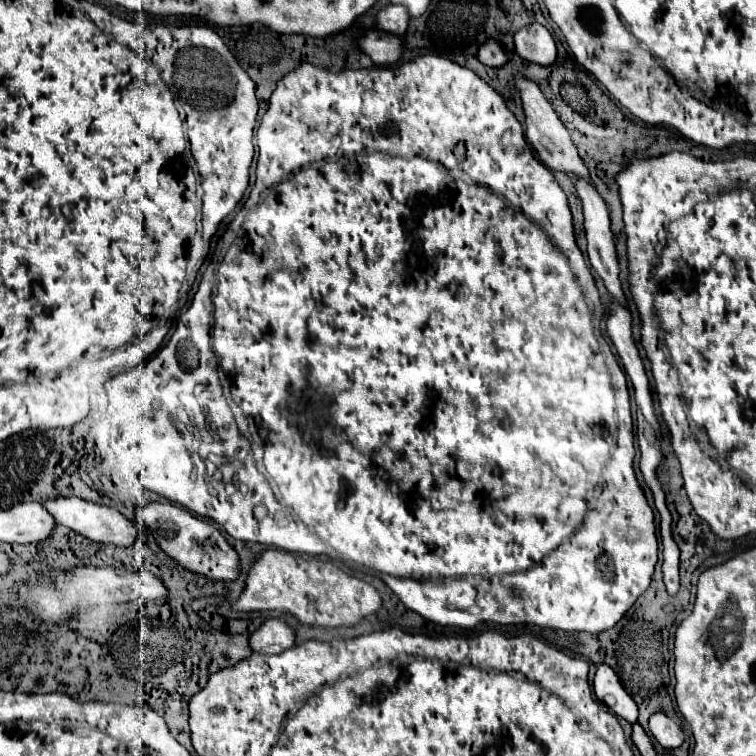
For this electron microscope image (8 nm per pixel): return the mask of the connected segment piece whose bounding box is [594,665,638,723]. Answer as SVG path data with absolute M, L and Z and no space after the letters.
M598 665L596 677L594 677L594 693L598 701L602 701L614 715L626 719L628 723L636 723L638 707L622 687L620 677L614 673L612 667Z

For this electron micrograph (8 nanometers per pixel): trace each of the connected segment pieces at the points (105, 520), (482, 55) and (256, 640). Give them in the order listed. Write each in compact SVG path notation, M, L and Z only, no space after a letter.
M58 495L58 497L52 497L52 499L48 497L48 499L42 499L42 507L56 519L56 523L62 523L64 527L68 527L68 529L92 539L92 541L112 543L112 545L120 545L120 547L130 547L140 537L140 529L136 527L136 523L128 521L116 509L84 501L80 497L64 497L64 495Z
M488 39L484 45L480 45L476 57L488 67L502 67L504 63L508 63L508 53L496 39Z
M266 619L258 631L250 635L250 649L254 653L282 653L294 647L294 631L282 619Z

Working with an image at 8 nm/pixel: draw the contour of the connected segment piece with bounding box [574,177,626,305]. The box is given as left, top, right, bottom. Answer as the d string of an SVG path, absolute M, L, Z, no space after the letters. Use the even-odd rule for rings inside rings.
M576 177L574 179L574 187L576 193L582 201L582 211L584 211L584 229L586 229L586 239L588 239L588 259L590 265L598 271L598 275L602 277L606 289L610 291L610 295L614 299L618 299L622 305L626 305L626 297L622 293L620 287L620 279L618 279L618 259L616 259L616 247L614 247L614 239L612 239L612 231L610 231L610 217L608 217L608 207L602 201L602 197L596 193L596 189L588 183L588 179Z

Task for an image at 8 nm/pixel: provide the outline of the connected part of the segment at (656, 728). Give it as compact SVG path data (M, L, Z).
M654 713L650 717L650 733L664 749L678 749L684 743L684 733L680 725L664 713Z

